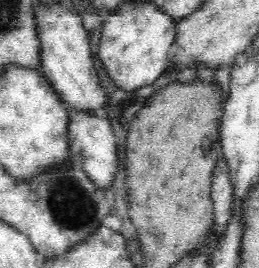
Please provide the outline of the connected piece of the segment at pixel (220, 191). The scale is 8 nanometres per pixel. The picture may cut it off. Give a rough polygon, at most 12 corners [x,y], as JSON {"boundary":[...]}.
{"boundary":[[219,159],[211,178],[214,225],[221,235],[229,223],[233,184]]}

